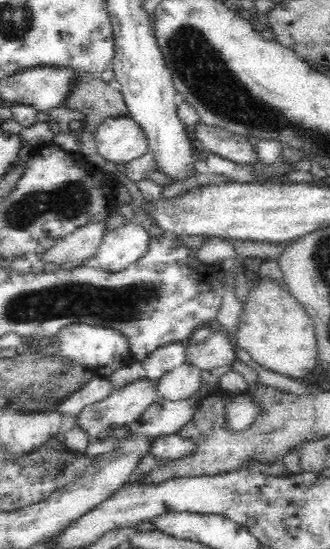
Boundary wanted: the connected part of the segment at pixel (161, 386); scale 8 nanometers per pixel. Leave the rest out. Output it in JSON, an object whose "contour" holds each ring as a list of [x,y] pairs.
{"contour":[[[189,362],[172,369],[162,375],[156,382],[156,391],[161,397],[170,401],[179,401],[191,398],[192,393],[198,388],[201,381],[201,370]]]}

